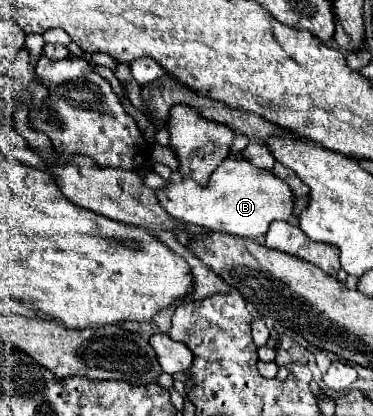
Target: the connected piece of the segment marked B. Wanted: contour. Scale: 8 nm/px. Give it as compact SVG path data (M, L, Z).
M227 157L213 171L213 175L209 177L209 183L205 187L193 179L181 179L177 183L169 181L163 189L157 191L157 199L159 199L159 205L167 213L185 213L185 223L189 223L189 225L199 225L199 227L207 227L209 231L223 231L223 233L247 237L247 239L265 235L269 225L277 219L289 221L293 217L293 195L291 195L291 189L281 179L277 179L271 171L251 165L245 159L231 159L231 157Z

